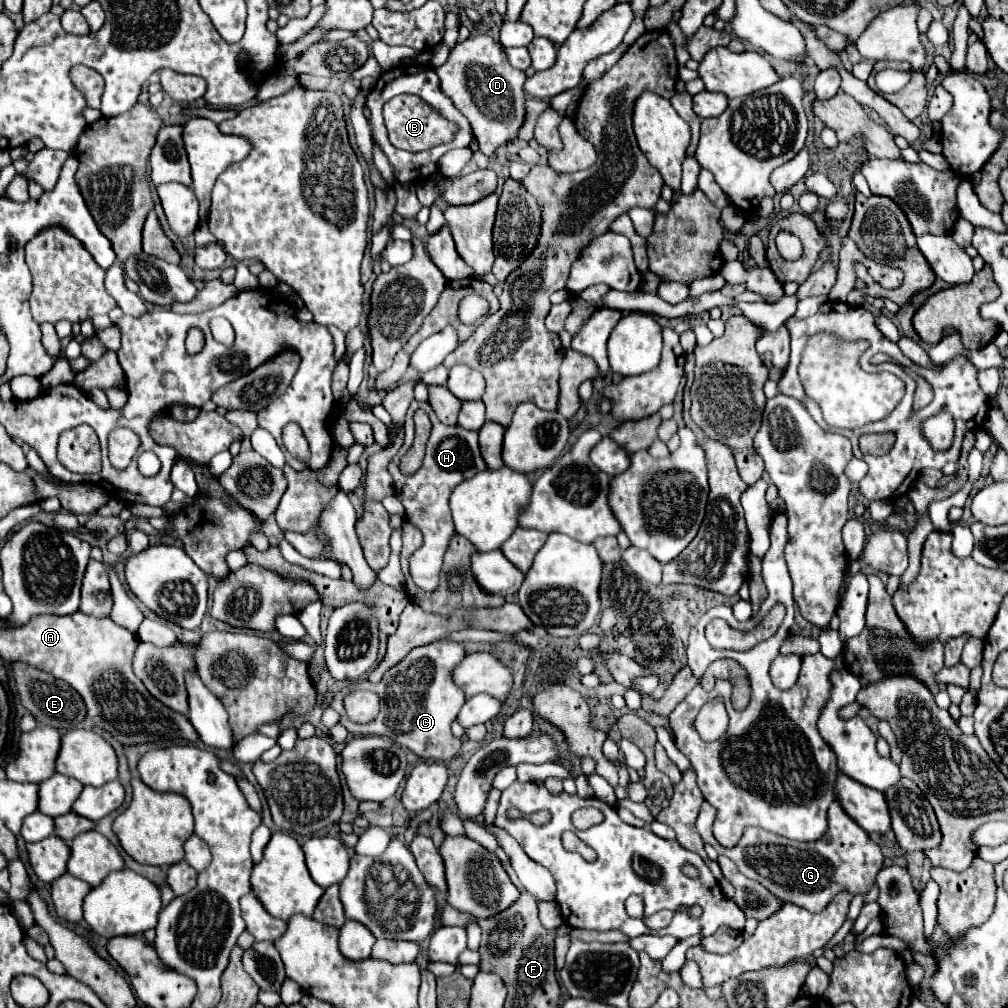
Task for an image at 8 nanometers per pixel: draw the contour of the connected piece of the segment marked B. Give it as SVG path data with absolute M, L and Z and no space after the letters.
M399 95L387 101L387 105L383 107L383 117L385 117L391 145L395 145L397 149L405 149L405 151L423 151L423 149L429 149L441 143L449 143L455 131L459 131L455 123L447 123L447 119L439 115L439 111L431 109L431 105L421 101L417 95Z

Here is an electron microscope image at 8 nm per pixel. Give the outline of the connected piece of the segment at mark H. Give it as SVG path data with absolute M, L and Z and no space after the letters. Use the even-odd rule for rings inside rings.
M427 401L411 403L411 407L407 411L407 421L405 421L405 439L403 439L401 449L389 463L389 473L395 483L395 497L405 507L407 521L413 523L423 533L423 545L409 557L409 573L413 577L413 583L417 587L421 587L423 591L435 591L445 549L447 549L451 537L455 535L455 527L453 527L451 511L449 511L449 495L455 485L459 485L465 479L471 479L473 475L477 475L483 469L485 469L485 461L481 459L481 453L479 453L477 431L467 431L463 427L449 427L449 425L441 423ZM417 409L427 411L433 429L431 429L431 435L429 435L429 441L425 447L425 459L423 459L421 469L415 475L401 475L399 459L403 457L403 453L407 453L407 449L411 445L411 415Z

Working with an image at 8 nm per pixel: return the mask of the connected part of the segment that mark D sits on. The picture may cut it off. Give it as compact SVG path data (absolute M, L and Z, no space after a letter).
M471 35L459 43L449 59L435 69L441 79L441 91L469 119L473 135L485 155L499 145L517 139L517 131L525 117L525 71L509 65L501 43L489 35Z

